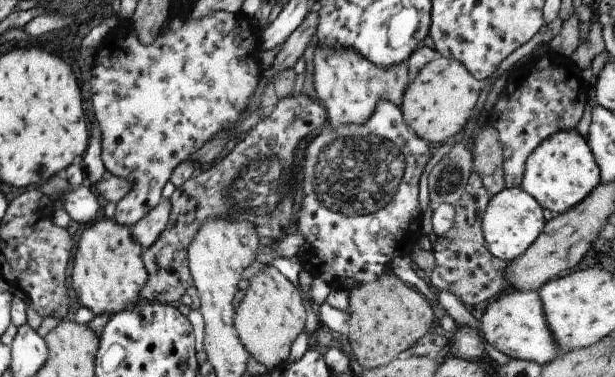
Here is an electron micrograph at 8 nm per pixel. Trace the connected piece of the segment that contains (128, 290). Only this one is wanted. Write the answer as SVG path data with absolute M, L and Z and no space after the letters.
M162 198L131 227L119 225L113 218L102 217L83 228L71 265L73 291L83 307L89 308L94 315L111 315L141 301L138 293L148 275L140 257L165 229L169 212L169 198Z

